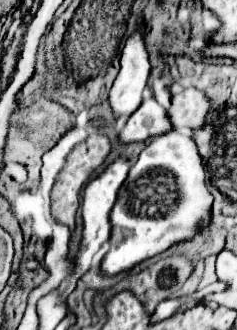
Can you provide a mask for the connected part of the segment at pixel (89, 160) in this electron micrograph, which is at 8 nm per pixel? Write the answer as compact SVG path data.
M102 133L92 135L86 143L78 145L64 169L58 175L58 181L52 189L52 215L74 229L76 209L80 205L80 189L86 185L94 169L104 163L104 157L110 153L110 141Z

